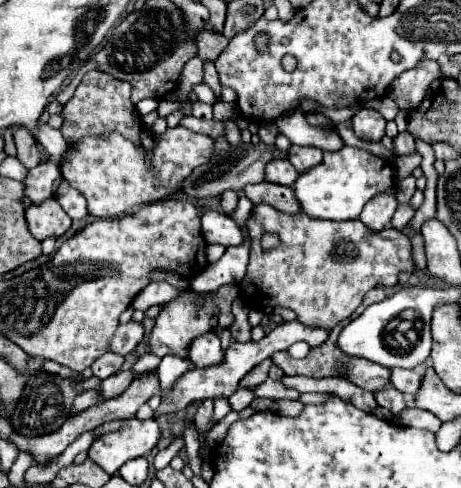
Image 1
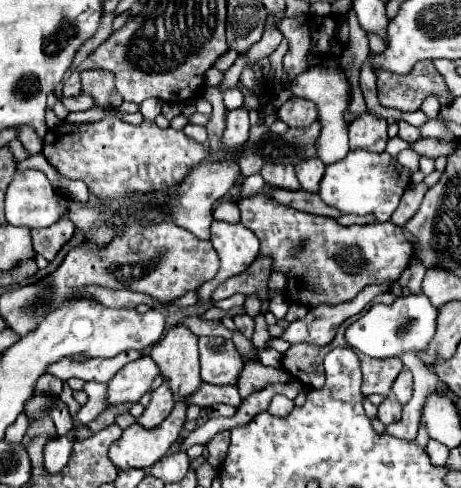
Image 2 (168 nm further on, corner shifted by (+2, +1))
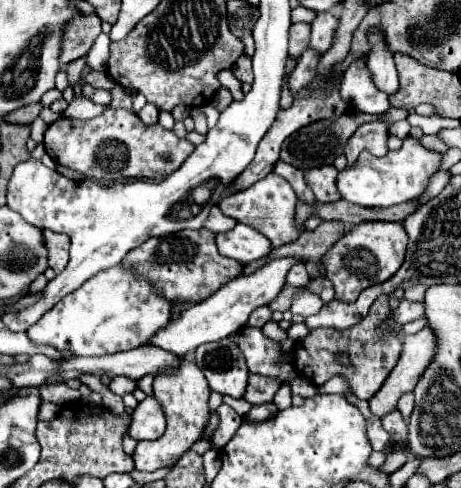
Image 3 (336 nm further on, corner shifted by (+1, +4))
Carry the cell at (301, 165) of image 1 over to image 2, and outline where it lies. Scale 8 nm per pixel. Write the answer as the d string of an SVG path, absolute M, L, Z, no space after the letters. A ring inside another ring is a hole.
M311 158L311 160L305 160L305 162L297 164L295 172L297 172L297 178L299 178L301 186L307 192L313 192L313 194L319 192L319 182L325 174L325 164L319 158Z

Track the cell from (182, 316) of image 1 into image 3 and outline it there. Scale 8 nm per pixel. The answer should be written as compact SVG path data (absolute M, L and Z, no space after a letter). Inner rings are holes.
M180 357L180 365L174 367L174 371L162 371L154 377L154 396L160 401L166 417L166 431L162 437L154 441L138 441L134 449L134 467L138 471L156 471L160 467L172 467L188 449L194 441L200 439L206 421L210 417L208 409L208 397L210 397L210 387L200 373L200 367L196 361L188 357Z

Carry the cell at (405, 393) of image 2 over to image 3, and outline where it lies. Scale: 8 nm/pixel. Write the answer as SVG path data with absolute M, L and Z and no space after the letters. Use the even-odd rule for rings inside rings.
M404 393L398 401L398 411L408 419L412 409L414 409L414 393Z

